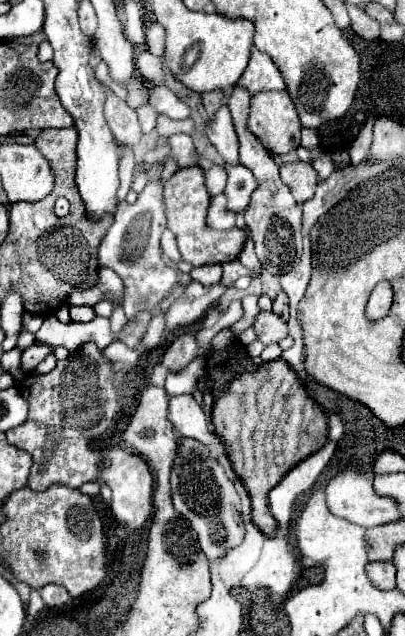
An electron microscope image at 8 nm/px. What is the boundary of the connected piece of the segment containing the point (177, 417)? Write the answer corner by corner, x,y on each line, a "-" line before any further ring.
171,395
167,419
181,437
193,437
203,445
213,445
219,441
217,435
209,433
205,413
193,395

